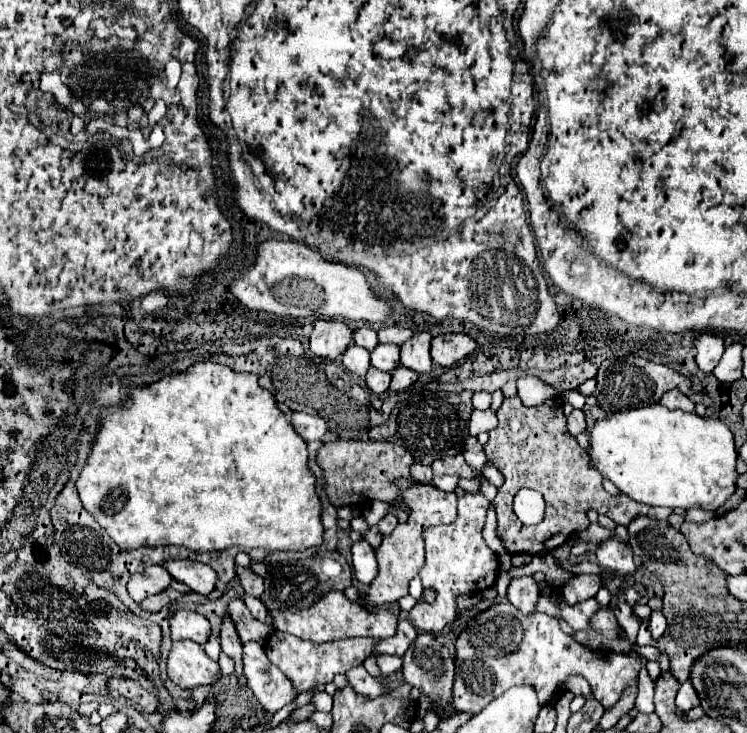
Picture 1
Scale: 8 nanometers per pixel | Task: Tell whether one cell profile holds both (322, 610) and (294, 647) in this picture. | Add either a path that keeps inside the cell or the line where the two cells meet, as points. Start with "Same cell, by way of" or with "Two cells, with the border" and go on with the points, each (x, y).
Two cells, with the border (274, 630), (287, 632), (302, 640), (309, 640), (318, 644), (333, 642), (343, 637), (374, 637), (379, 639)

